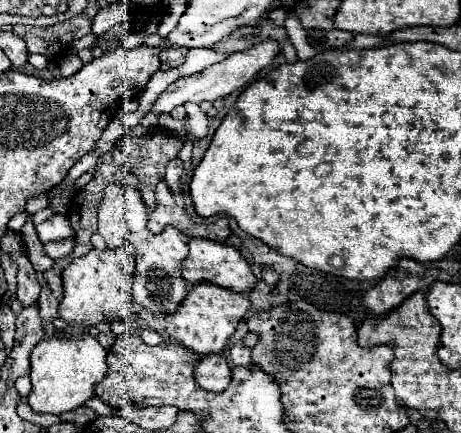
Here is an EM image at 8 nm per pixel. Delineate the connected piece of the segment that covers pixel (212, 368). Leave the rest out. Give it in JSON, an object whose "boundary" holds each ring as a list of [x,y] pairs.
{"boundary":[[[207,355],[195,367],[197,383],[207,391],[225,391],[231,383],[231,369],[223,355]]]}

